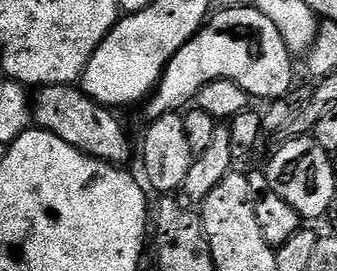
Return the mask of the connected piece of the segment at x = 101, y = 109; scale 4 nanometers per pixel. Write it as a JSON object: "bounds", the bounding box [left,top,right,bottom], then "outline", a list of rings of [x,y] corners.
{"bounds":[32,82,130,164],"outline":[[[56,82],[43,85],[39,90],[42,91],[32,98],[32,122],[37,129],[56,135],[81,154],[99,158],[101,162],[126,164],[130,158],[130,138],[111,107],[90,98],[74,84]]]}

